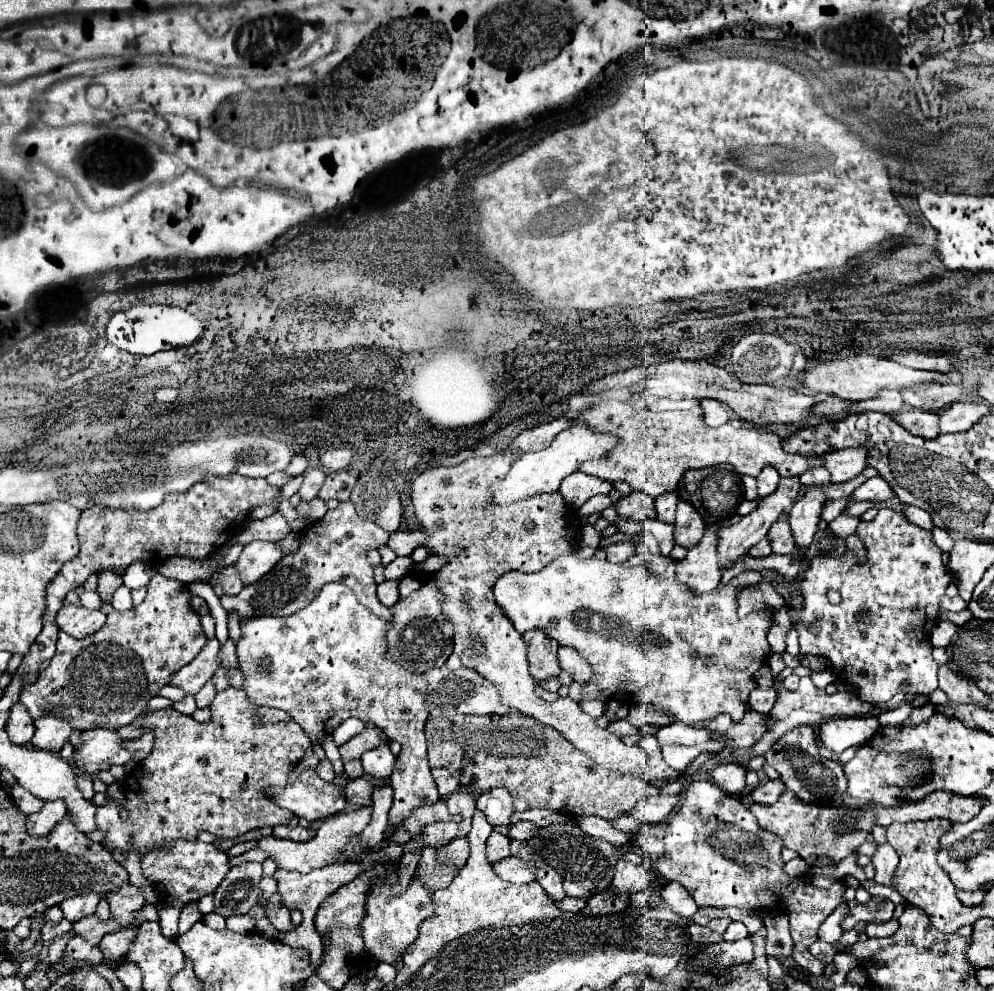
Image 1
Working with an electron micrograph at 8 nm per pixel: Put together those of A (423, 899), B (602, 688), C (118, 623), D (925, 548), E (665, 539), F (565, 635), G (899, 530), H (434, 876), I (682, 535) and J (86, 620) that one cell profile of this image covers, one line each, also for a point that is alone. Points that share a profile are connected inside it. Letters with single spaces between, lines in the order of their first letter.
A
B F
C
D G
E
H
I
J

